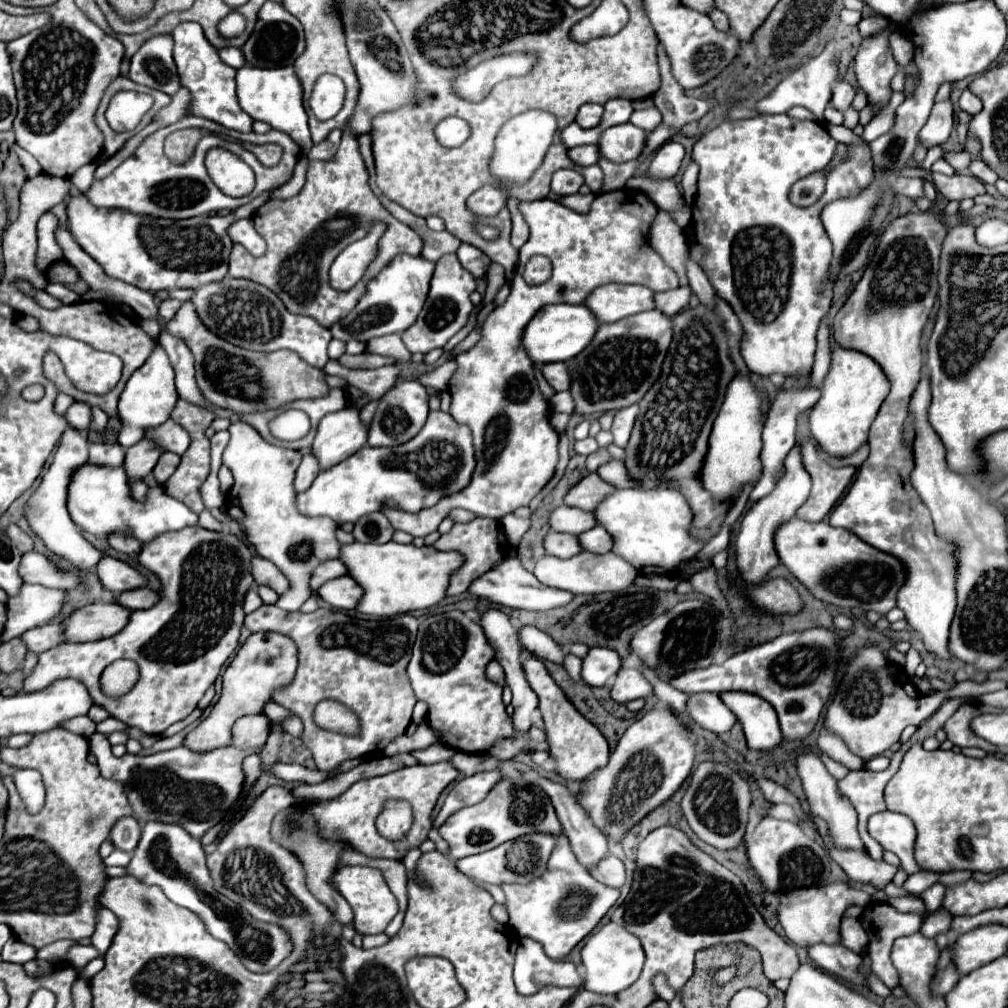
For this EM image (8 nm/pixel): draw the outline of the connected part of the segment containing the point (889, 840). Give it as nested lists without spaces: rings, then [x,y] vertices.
[[[881,811],[875,813],[869,819],[869,833],[873,839],[877,839],[885,851],[893,851],[901,859],[901,869],[911,873],[921,873],[921,867],[915,861],[915,825],[909,821],[909,817],[893,813],[893,811]]]

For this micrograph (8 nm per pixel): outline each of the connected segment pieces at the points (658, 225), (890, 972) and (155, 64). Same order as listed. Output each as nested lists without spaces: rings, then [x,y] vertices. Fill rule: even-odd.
[[[659,211],[659,215],[655,217],[649,229],[649,243],[661,255],[661,259],[677,273],[679,285],[685,287],[687,275],[685,275],[683,261],[685,261],[687,243],[683,231],[673,223],[673,219],[667,213]]]
[[[873,903],[873,905],[869,905],[869,907],[865,909],[865,913],[863,913],[863,917],[861,917],[861,923],[863,923],[863,927],[865,927],[867,933],[869,933],[869,949],[867,949],[867,954],[871,960],[871,971],[873,971],[889,989],[897,987],[897,985],[899,985],[899,973],[897,973],[897,969],[893,967],[890,957],[893,942],[897,937],[901,937],[901,935],[917,933],[919,927],[921,927],[921,923],[923,923],[923,915],[919,915],[919,913],[901,913],[901,911],[897,911],[895,907],[891,907],[889,903]]]
[[[169,33],[147,39],[131,57],[129,79],[173,95],[181,83],[173,61],[173,37]]]

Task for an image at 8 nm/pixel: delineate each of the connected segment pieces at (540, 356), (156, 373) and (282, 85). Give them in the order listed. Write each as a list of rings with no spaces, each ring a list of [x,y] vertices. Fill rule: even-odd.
[[[567,303],[545,305],[527,323],[523,331],[525,335],[521,335],[521,345],[527,349],[533,363],[569,361],[571,357],[581,353],[585,345],[589,345],[589,341],[593,339],[593,333],[597,331],[597,325],[599,325],[597,319],[593,317],[593,313],[589,313],[585,305],[567,305]]]
[[[157,345],[151,357],[129,377],[117,405],[117,413],[121,417],[121,431],[119,431],[119,443],[123,449],[129,449],[131,445],[139,443],[145,437],[147,429],[159,427],[165,423],[177,403],[177,391],[173,385],[173,369],[169,365],[169,359],[165,357],[165,351]]]
[[[241,67],[237,71],[237,97],[243,111],[247,111],[253,119],[269,123],[273,129],[287,133],[289,137],[293,137],[293,141],[297,141],[297,145],[301,145],[303,153],[309,153],[309,149],[313,147],[313,141],[307,127],[307,113],[303,107],[301,83],[297,81],[293,67],[285,67],[285,69]]]

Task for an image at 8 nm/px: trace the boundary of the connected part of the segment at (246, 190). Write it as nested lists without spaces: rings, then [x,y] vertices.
[[[223,147],[209,149],[205,157],[205,167],[211,181],[225,195],[243,197],[243,195],[249,195],[255,187],[255,175],[251,167],[241,157],[237,157],[235,153]]]

